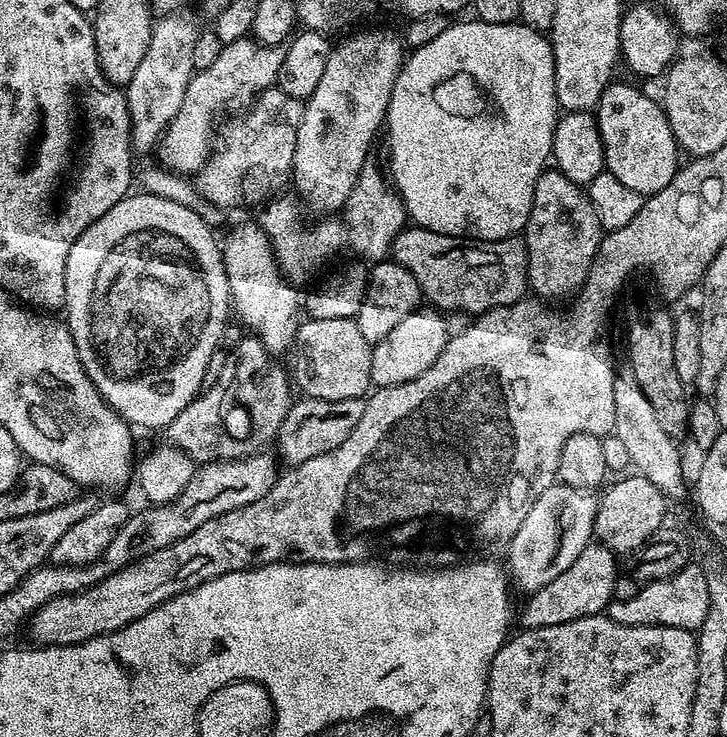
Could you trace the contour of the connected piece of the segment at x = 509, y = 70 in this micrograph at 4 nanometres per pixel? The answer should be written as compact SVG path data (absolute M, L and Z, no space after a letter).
M469 18L465 24L449 23L438 38L405 59L388 103L386 132L388 128L392 174L411 223L472 242L515 237L530 214L535 184L552 155L557 119L554 54L543 31L523 22L488 25Z

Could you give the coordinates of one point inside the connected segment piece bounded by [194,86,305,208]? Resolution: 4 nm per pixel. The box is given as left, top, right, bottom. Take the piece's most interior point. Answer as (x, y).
(258, 154)

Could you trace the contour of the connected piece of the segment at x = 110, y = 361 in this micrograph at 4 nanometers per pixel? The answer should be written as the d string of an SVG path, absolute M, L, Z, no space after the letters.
M129 194L110 210L102 213L94 223L85 228L74 242L66 262L66 298L64 308L66 323L74 338L74 346L78 350L78 358L94 386L102 394L102 398L111 408L127 420L129 425L140 428L167 429L168 425L182 414L182 410L195 400L204 384L204 375L209 364L213 363L216 347L220 344L220 335L224 332L224 323L230 316L230 297L228 295L228 279L224 269L224 254L218 243L218 236L208 229L208 224L192 208L179 204L176 200L167 200L157 194Z

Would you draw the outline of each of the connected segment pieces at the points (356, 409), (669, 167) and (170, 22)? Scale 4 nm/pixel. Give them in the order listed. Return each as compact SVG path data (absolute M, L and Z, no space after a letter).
M313 396L300 398L297 404L289 406L288 413L280 424L279 459L283 463L285 460L285 465L295 466L310 458L318 458L318 454L326 454L342 446L342 442L350 438L354 426L358 426L358 421L364 413L364 405L365 401L361 398L342 398L341 400L323 400Z
M613 82L608 85L607 89L600 96L594 109L596 125L600 131L600 137L604 143L604 166L618 182L623 182L630 186L642 197L655 196L658 190L670 186L673 172L677 171L676 152L678 145L672 135L672 128L666 122L663 107L658 106L644 92L639 92L632 84L619 84Z
M164 14L152 25L150 46L146 58L138 62L138 71L126 85L128 113L132 115L132 151L151 153L160 142L160 136L178 114L186 86L193 74L194 42L198 35L184 14Z

